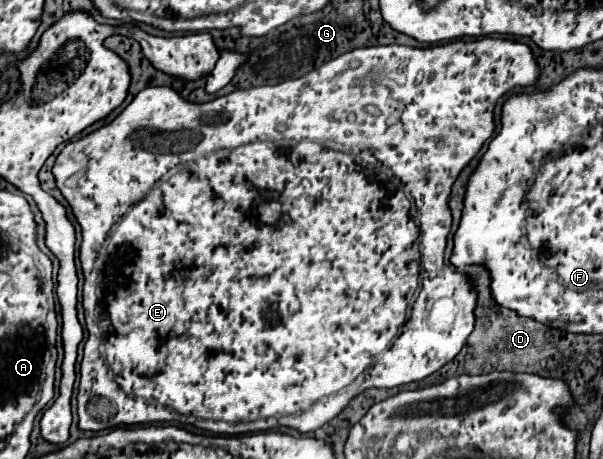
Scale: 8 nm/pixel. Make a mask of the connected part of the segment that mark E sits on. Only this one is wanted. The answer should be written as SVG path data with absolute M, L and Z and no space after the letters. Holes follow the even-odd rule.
M479 38L479 40L471 40L471 42L457 40L457 42L447 42L447 44L435 45L429 48L414 48L411 46L399 46L399 44L371 46L371 48L357 48L357 50L345 52L339 58L323 64L321 68L315 68L313 72L309 72L309 74L301 76L301 78L285 80L285 82L275 84L275 86L259 86L259 88L235 90L235 92L231 92L227 96L219 96L219 98L215 98L211 102L205 102L205 104L187 102L171 88L163 88L163 86L161 88L145 88L131 100L131 104L113 122L101 126L99 130L89 132L87 136L79 138L79 140L71 140L61 150L61 154L57 156L55 166L53 166L53 174L55 174L55 180L57 180L57 188L63 192L63 196L71 204L73 214L75 214L79 226L81 226L81 232L83 232L83 246L81 246L83 254L79 250L79 260L81 260L85 279L82 304L85 310L86 329L89 335L83 348L81 384L79 384L79 394L77 394L79 428L97 432L97 430L105 430L105 428L123 426L123 424L181 422L181 424L193 424L197 428L219 432L219 434L263 432L263 430L269 430L269 428L275 428L275 426L293 426L293 428L297 428L301 432L311 432L321 428L327 420L331 420L331 418L340 414L361 390L367 390L367 388L395 388L395 386L401 386L401 384L409 384L413 380L423 380L429 374L433 374L439 368L443 368L447 362L451 362L459 354L459 350L463 348L463 344L469 338L469 334L473 332L473 326L475 326L473 310L477 306L477 290L471 286L471 280L469 280L469 276L465 272L451 270L449 266L445 266L445 244L447 244L447 232L451 230L451 210L447 206L447 198L449 198L451 186L457 180L459 172L475 158L475 154L481 150L485 140L493 136L493 132L495 132L493 110L495 110L499 98L505 96L507 92L511 92L513 88L523 88L523 86L537 84L539 76L541 76L541 68L537 64L531 48L527 44L523 44L523 42L513 42L513 40L505 40L505 38ZM223 116L227 118L225 122L221 122L221 120L219 122L209 122L209 118L223 118ZM177 164L183 164L183 170L173 174L173 176L167 176L167 172ZM417 286L421 286L421 290L419 290L417 300L411 304L411 316L407 318L407 306L413 300Z

